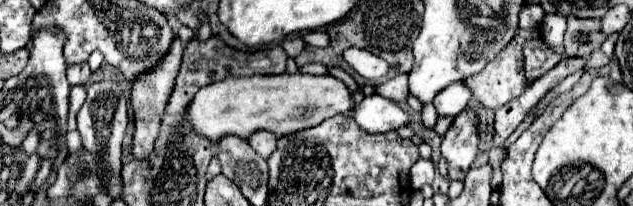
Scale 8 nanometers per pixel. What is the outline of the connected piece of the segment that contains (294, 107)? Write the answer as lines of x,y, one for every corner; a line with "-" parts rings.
279,74
279,76
229,76
221,82
213,82
201,88
187,108
187,120
201,134
217,142
225,134
241,138
251,136
259,128
285,136
321,124
335,114
349,114
355,108
353,92
337,78
311,76
311,74

